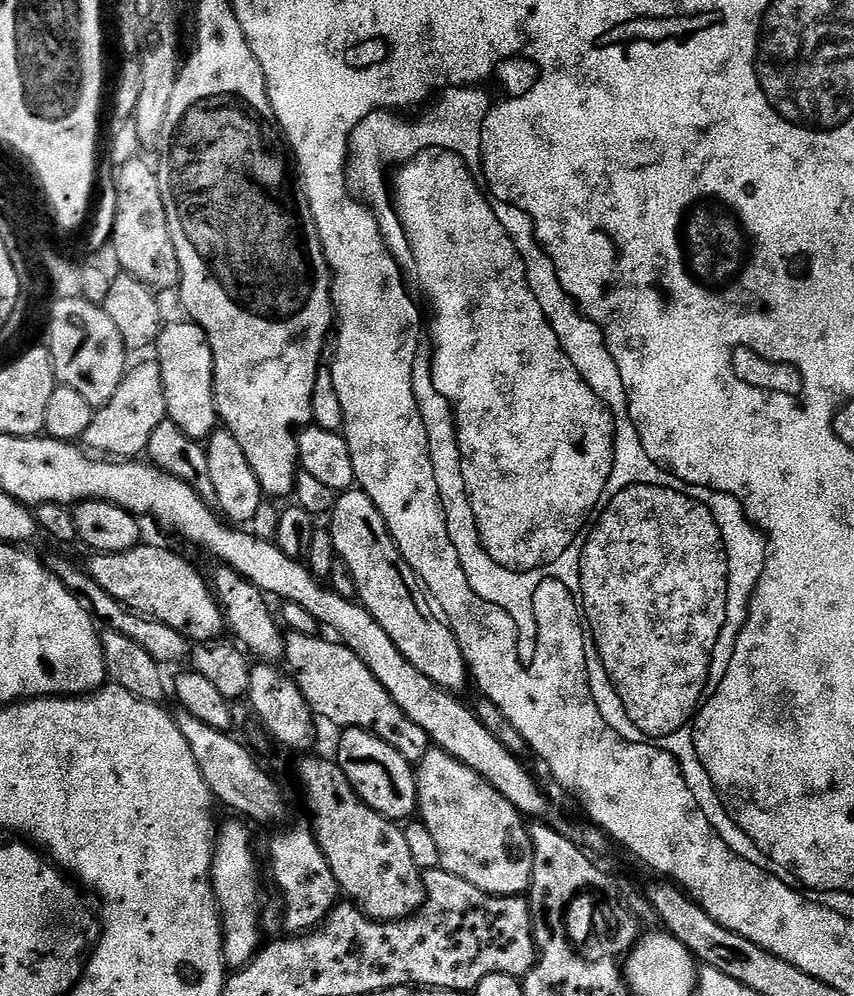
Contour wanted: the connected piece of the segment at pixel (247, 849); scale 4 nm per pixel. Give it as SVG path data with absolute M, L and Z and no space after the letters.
M239 819L219 825L216 851L212 854L212 889L220 907L220 922L224 926L224 962L229 969L243 968L256 957L260 940L260 864L252 849L249 825Z

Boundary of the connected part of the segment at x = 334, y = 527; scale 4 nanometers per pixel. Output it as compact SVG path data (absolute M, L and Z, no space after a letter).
M362 490L342 492L337 495L331 520L330 531L336 555L339 563L348 567L356 583L355 595L359 603L376 619L378 626L390 634L394 646L398 646L405 658L415 668L422 670L430 682L453 694L463 693L463 688L470 684L470 673L458 646L458 638L428 595L416 571L404 560L378 506L374 506L374 502Z

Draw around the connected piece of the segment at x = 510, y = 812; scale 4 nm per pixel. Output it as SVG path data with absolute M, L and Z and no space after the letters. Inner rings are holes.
M435 746L429 747L426 758L422 758L420 763L415 765L414 771L416 773L416 806L418 809L418 819L426 826L426 830L430 830L430 834L434 838L434 843L438 845L440 867L447 870L450 874L454 874L458 878L470 882L470 886L478 886L478 890L482 890L491 896L524 896L532 886L534 846L532 845L532 833L529 825L526 823L525 817L520 815L519 810L510 802L506 802L506 798L502 798L502 794L498 794L498 790L482 774L478 774L472 770L470 766L463 764L458 758L446 754L441 748Z

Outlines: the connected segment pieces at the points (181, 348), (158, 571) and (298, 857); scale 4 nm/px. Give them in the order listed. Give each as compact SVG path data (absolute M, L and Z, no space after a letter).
M165 323L154 345L166 390L168 419L173 420L190 438L204 442L218 428L216 391L214 390L214 358L208 335L197 324Z
M141 542L125 552L105 552L91 557L86 571L120 604L163 624L174 626L189 641L203 642L223 637L226 632L224 610L206 576L194 565L168 548Z
M305 828L280 832L268 844L268 864L272 867L272 880L284 899L284 924L292 934L307 934L320 927L342 896L334 878L334 870L330 870L326 862L326 854L322 854L315 835Z

